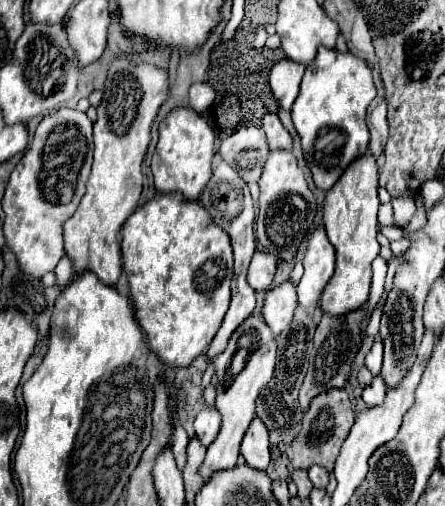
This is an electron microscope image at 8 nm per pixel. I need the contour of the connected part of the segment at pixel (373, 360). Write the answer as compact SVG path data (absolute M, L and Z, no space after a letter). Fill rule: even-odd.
M374 337L374 345L372 345L370 353L366 355L366 367L372 371L372 375L380 373L380 367L382 367L382 341L380 341L380 337Z

